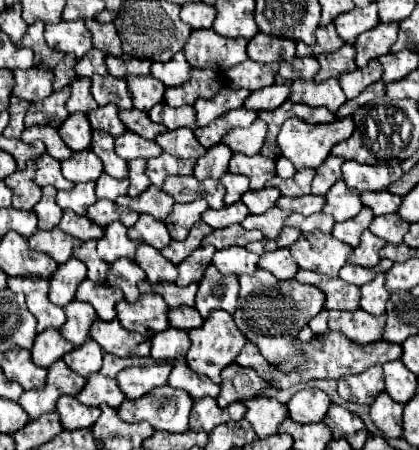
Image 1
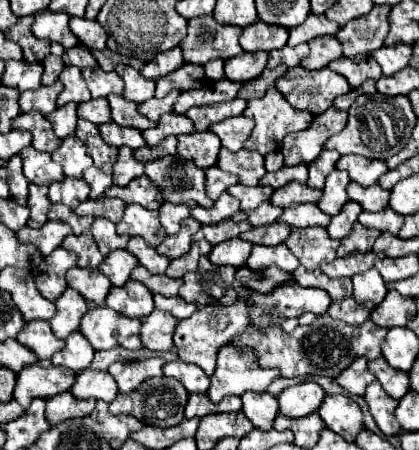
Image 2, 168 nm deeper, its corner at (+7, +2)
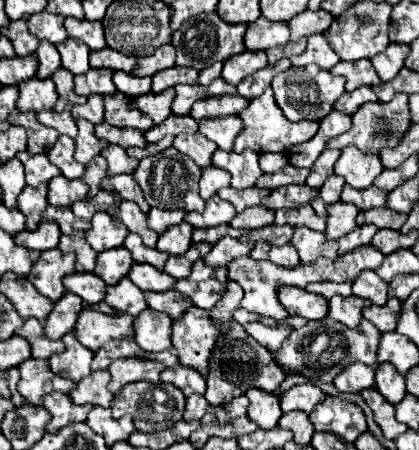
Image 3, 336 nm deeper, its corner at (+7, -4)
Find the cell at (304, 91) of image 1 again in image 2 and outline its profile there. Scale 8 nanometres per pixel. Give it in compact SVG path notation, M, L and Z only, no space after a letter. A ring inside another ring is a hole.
M300 66L288 68L288 72L276 80L276 88L294 108L310 110L312 114L322 114L332 106L334 98L350 92L348 82L330 68L304 70Z

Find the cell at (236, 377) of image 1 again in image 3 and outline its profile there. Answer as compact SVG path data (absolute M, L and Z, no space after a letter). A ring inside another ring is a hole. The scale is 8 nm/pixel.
M232 322L230 330L224 332L216 340L216 346L212 350L208 378L206 378L208 388L206 388L204 398L212 406L220 406L220 404L226 404L232 398L244 394L248 388L260 388L266 392L274 392L282 384L282 380L284 380L284 372L276 364L272 354L262 344L258 344L254 338L250 338L238 322Z

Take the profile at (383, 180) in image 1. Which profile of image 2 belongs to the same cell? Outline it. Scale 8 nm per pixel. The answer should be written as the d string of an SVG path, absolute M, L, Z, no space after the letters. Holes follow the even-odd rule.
M342 156L336 162L338 170L346 170L350 174L352 182L358 182L360 186L372 186L378 182L382 174L388 172L386 164L380 160L368 160L360 156Z

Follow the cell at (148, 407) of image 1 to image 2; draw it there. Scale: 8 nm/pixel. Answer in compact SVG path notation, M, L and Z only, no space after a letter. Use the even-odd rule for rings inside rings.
M160 376L160 378L148 378L132 394L118 394L116 400L110 404L110 414L116 414L116 416L128 414L128 416L138 418L146 426L170 428L184 420L186 402L188 402L188 392L178 380Z

